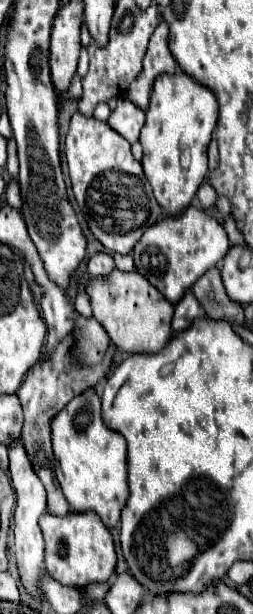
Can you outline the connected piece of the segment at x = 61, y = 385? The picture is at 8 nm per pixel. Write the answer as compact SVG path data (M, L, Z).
M64 337L64 341L58 345L58 349L52 355L52 361L46 365L40 365L40 361L32 367L32 371L26 375L24 383L18 389L20 401L24 403L24 427L22 427L22 439L24 445L28 447L28 455L36 467L36 475L40 477L40 481L46 487L48 493L48 513L52 515L68 515L70 507L68 501L64 499L56 473L54 473L54 455L52 455L52 445L50 445L50 421L54 417L56 411L64 409L76 395L80 395L80 391L86 391L88 387L96 387L108 373L108 365L110 365L110 357L114 353L114 349L110 347L106 353L106 359L96 365L96 367L72 367L70 365L70 337Z

